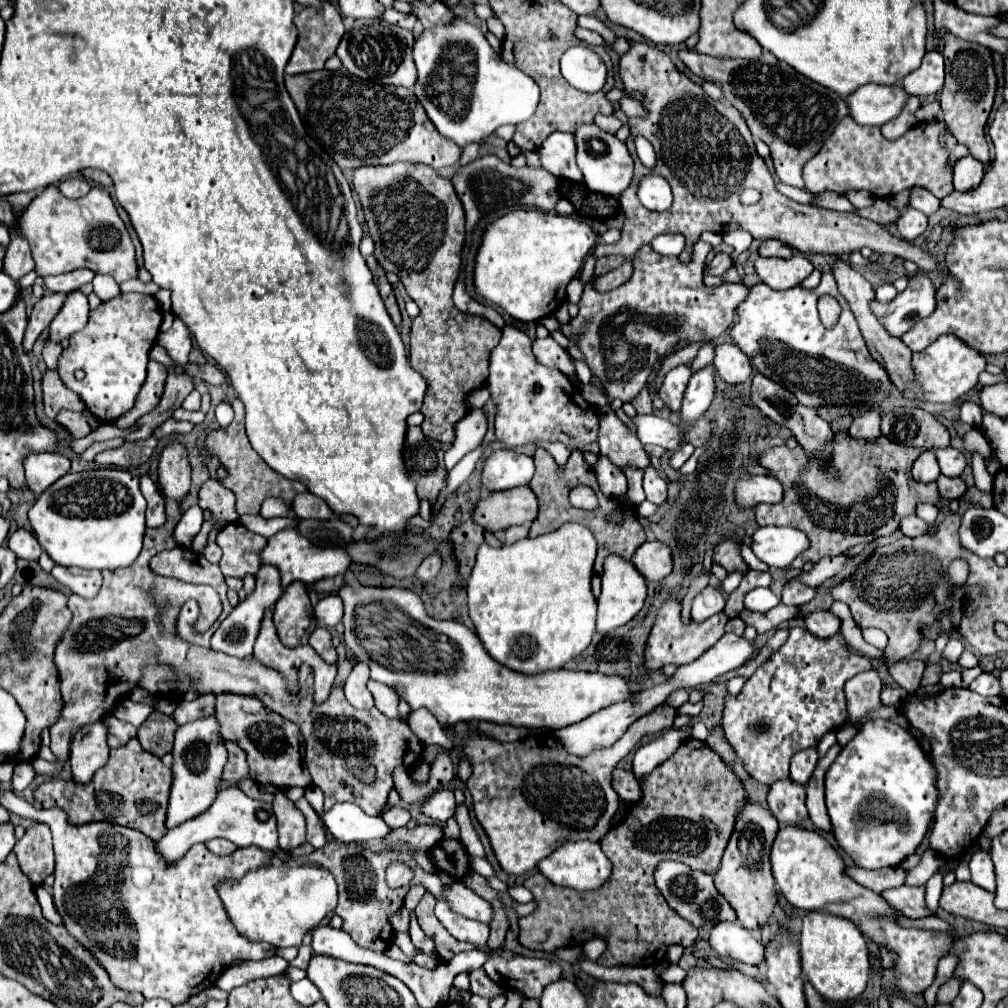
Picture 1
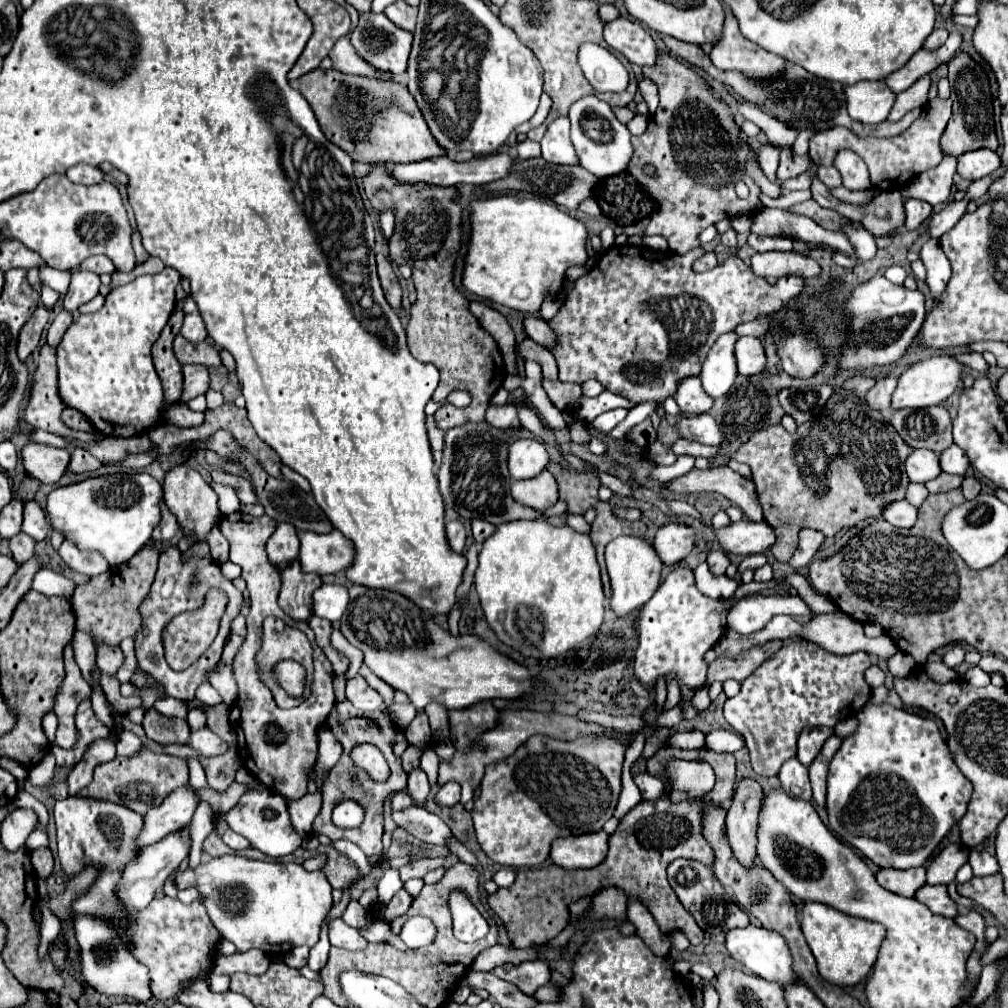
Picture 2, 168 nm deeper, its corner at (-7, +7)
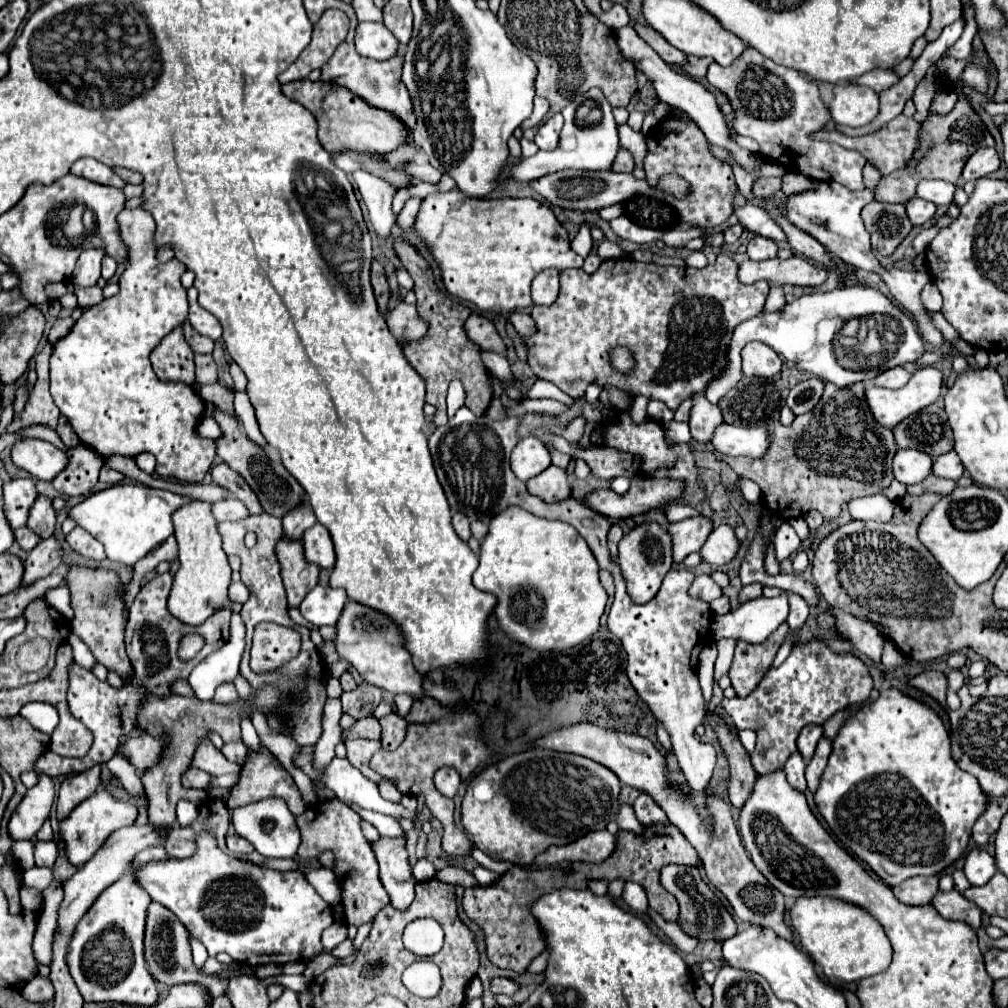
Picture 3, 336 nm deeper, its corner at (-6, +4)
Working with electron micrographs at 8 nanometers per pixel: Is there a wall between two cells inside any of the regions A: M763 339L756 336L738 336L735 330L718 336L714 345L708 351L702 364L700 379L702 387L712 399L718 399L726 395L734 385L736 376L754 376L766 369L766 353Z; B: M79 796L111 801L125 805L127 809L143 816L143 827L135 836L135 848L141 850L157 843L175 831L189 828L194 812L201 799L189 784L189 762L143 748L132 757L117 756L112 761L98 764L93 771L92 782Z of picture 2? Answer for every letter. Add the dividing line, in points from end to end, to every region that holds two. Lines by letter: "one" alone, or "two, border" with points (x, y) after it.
A: two, border (739, 336), (734, 345), (734, 356), (739, 374)
B: two, border (188, 784), (174, 789), (163, 801), (152, 806), (142, 815)

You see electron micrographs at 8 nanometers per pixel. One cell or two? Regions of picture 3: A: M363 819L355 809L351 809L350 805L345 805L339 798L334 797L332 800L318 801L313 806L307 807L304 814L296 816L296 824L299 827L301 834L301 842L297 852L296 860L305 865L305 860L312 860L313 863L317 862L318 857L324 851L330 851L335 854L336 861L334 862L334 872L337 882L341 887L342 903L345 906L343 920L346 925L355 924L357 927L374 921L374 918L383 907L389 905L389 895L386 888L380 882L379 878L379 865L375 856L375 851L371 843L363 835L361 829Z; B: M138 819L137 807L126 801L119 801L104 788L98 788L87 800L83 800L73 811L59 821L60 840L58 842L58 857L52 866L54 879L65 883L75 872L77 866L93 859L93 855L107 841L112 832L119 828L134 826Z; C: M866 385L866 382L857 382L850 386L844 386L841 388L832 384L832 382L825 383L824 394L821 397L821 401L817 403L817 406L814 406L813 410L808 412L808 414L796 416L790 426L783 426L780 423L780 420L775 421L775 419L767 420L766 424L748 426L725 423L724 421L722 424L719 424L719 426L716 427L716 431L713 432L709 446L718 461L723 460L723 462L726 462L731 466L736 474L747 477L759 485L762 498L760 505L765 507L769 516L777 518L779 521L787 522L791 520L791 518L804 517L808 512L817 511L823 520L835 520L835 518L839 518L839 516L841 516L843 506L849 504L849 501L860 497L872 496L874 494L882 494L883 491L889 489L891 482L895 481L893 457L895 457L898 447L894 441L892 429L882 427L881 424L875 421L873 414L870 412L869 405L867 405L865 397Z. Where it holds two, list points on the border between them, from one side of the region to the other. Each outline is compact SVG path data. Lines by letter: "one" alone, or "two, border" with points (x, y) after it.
A: one
B: two, border (60, 839), (63, 844), (63, 853), (67, 860), (76, 867)
C: two, border (766, 424), (767, 449), (757, 458), (722, 454), (712, 449)

